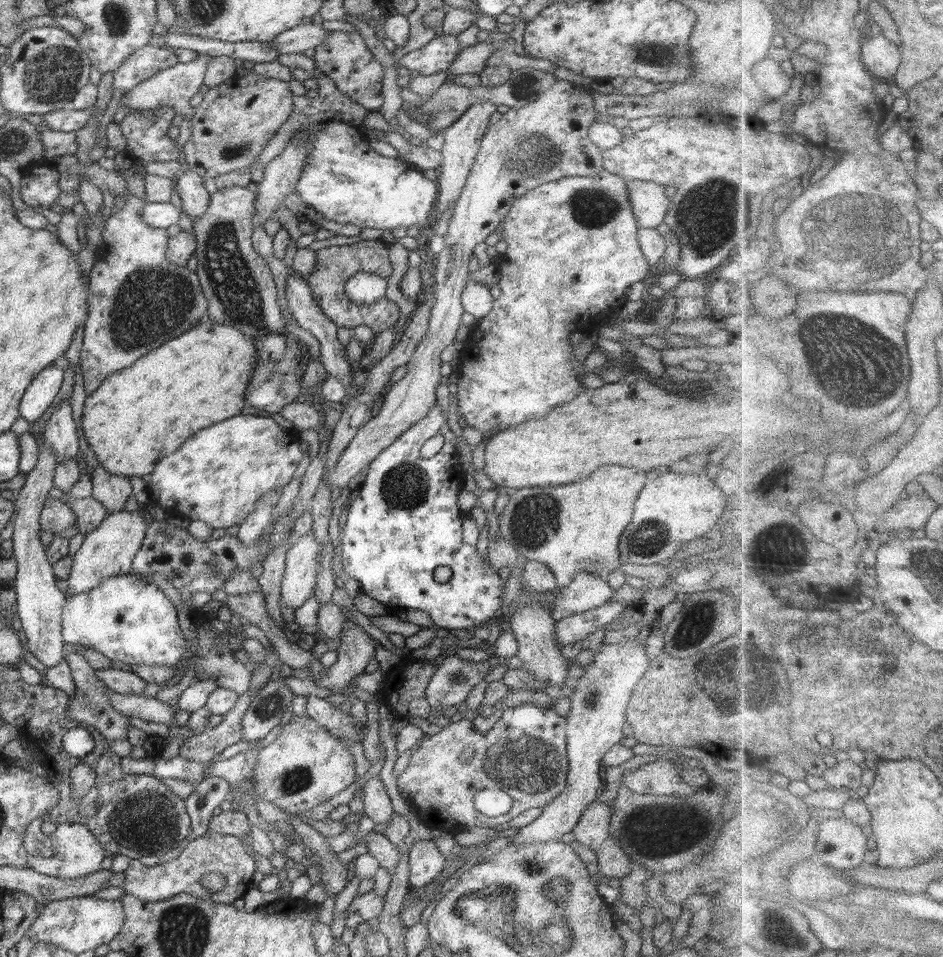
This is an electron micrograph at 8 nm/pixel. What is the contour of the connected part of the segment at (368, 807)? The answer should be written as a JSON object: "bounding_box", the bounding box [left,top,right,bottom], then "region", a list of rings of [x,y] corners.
{"bounding_box":[362,778,394,827],"region":[[[381,778],[368,781],[363,788],[362,802],[365,817],[370,818],[375,826],[388,827],[392,822],[394,810]]]}

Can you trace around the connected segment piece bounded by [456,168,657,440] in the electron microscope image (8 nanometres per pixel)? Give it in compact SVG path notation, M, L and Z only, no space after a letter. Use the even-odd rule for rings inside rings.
M606 169L598 171L598 174L592 176L572 176L562 177L555 181L545 182L536 188L529 190L520 198L516 199L508 211L506 218L501 222L499 230L502 231L502 239L507 244L506 252L504 252L502 262L497 264L496 274L498 276L499 288L502 293L496 300L494 306L487 316L480 318L478 324L471 329L469 338L465 341L465 347L459 360L462 363L458 369L458 386L457 386L457 410L462 414L464 422L468 427L472 427L482 433L485 440L500 435L502 431L508 431L526 420L538 420L544 418L548 412L556 408L559 404L570 402L575 396L584 392L587 387L582 382L585 376L584 363L576 358L574 348L570 343L570 337L576 330L586 330L592 326L592 318L600 312L609 309L618 311L621 306L627 302L624 293L631 284L642 280L653 280L657 270L649 264L646 257L641 251L637 230L640 228L639 222L632 212L631 202L627 198L627 188L625 187L626 179L612 174Z

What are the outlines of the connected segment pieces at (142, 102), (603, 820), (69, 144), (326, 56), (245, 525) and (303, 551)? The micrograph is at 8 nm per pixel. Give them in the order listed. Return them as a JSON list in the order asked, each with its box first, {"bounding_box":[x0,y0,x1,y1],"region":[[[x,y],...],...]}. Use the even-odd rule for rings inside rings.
[{"bounding_box":[119,55,213,147],"region":[[[195,55],[190,62],[179,62],[170,68],[161,70],[148,80],[139,82],[127,94],[124,93],[122,98],[120,98],[119,106],[127,106],[131,110],[137,110],[138,112],[161,106],[172,107],[177,114],[184,115],[179,127],[178,138],[175,141],[179,147],[184,147],[184,144],[190,140],[192,135],[192,116],[194,112],[193,107],[190,105],[190,99],[199,92],[200,86],[204,84],[206,69],[211,60],[213,58],[208,55]]]},{"bounding_box":[571,801,612,851],"region":[[[593,801],[584,810],[584,814],[571,832],[574,834],[574,840],[592,851],[598,851],[604,840],[608,838],[612,814],[611,804]]]},{"bounding_box":[23,114,78,160],"region":[[[25,114],[23,119],[28,120],[36,126],[41,134],[43,143],[43,155],[47,160],[51,160],[56,156],[75,155],[78,147],[76,142],[76,132],[56,132],[53,130],[49,133],[49,129],[43,122],[43,117],[39,114]]]},{"bounding_box":[313,31,384,111],"region":[[[332,31],[324,42],[315,46],[313,59],[318,70],[331,78],[336,88],[345,96],[370,111],[379,111],[380,106],[383,105],[384,67],[374,59],[359,31]]]},{"bounding_box":[236,491,282,548],"region":[[[270,491],[257,500],[254,510],[238,525],[236,536],[244,546],[250,548],[258,543],[260,536],[266,531],[266,526],[271,524],[272,512],[282,496],[282,491]]]},{"bounding_box":[281,532,321,608],"region":[[[313,532],[297,537],[286,551],[285,572],[281,584],[282,602],[288,608],[300,608],[314,594],[321,546]]]}]

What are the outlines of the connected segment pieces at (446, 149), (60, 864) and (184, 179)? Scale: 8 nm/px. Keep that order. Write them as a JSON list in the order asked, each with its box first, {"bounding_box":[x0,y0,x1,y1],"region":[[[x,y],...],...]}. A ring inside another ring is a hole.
[{"bounding_box":[436,101,496,221],"region":[[[482,101],[472,105],[454,124],[442,130],[444,144],[439,153],[442,155],[440,168],[437,170],[438,198],[436,200],[437,221],[449,206],[454,206],[459,199],[468,175],[477,158],[477,152],[481,148],[482,136],[489,127],[490,115],[496,112],[496,105]]]},{"bounding_box":[29,822,106,879],"region":[[[64,822],[58,824],[56,832],[50,837],[54,849],[51,858],[40,858],[29,863],[30,868],[43,875],[63,879],[75,879],[79,876],[86,876],[102,869],[102,861],[106,858],[106,850],[94,838],[94,834],[84,824],[72,824]]]},{"bounding_box":[174,167,211,220],"region":[[[186,167],[185,172],[174,178],[181,198],[182,210],[193,220],[200,220],[211,201],[211,194],[204,187],[204,177]]]}]

